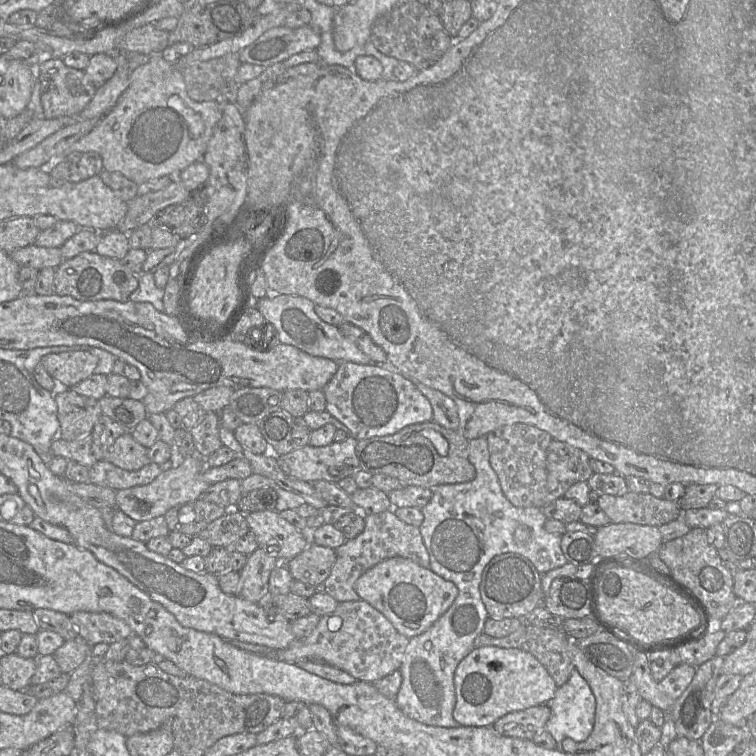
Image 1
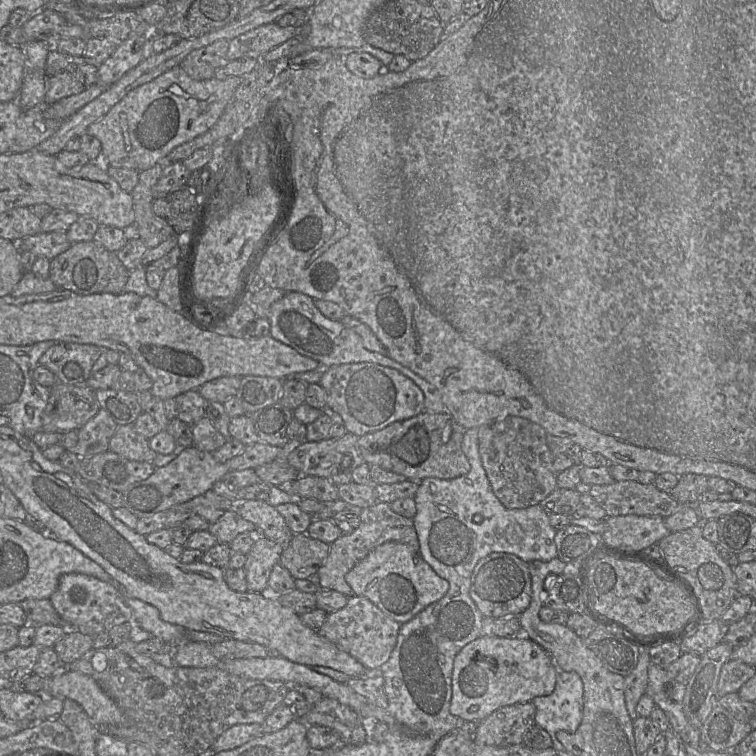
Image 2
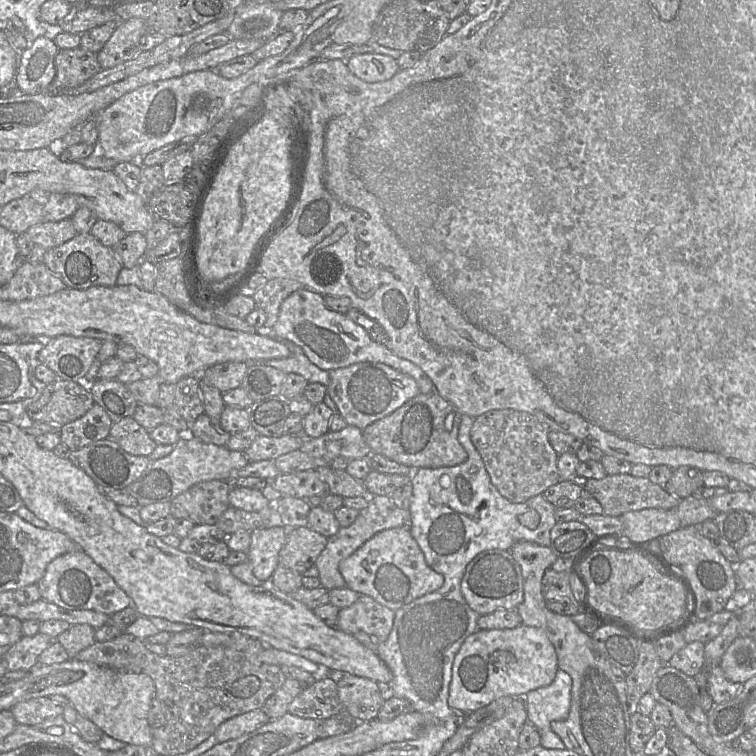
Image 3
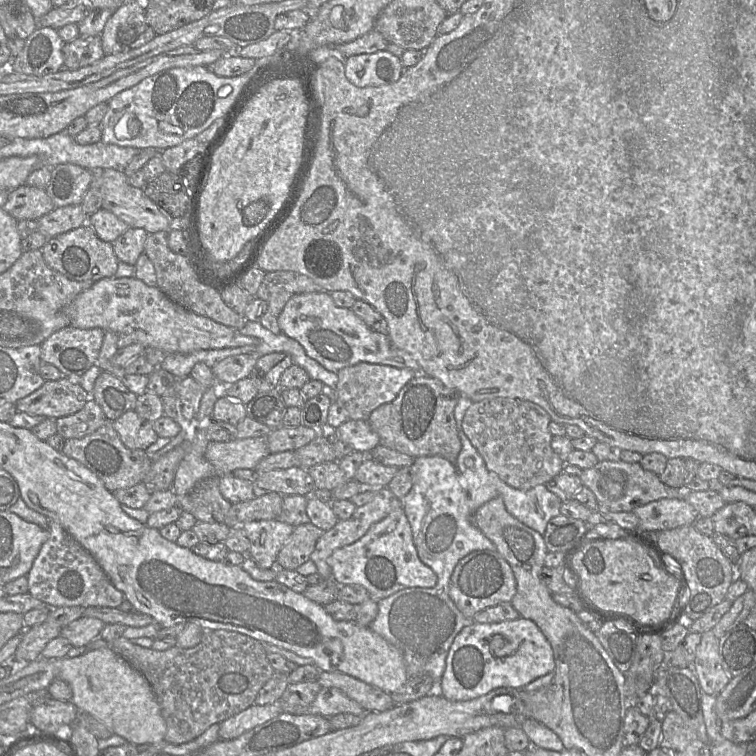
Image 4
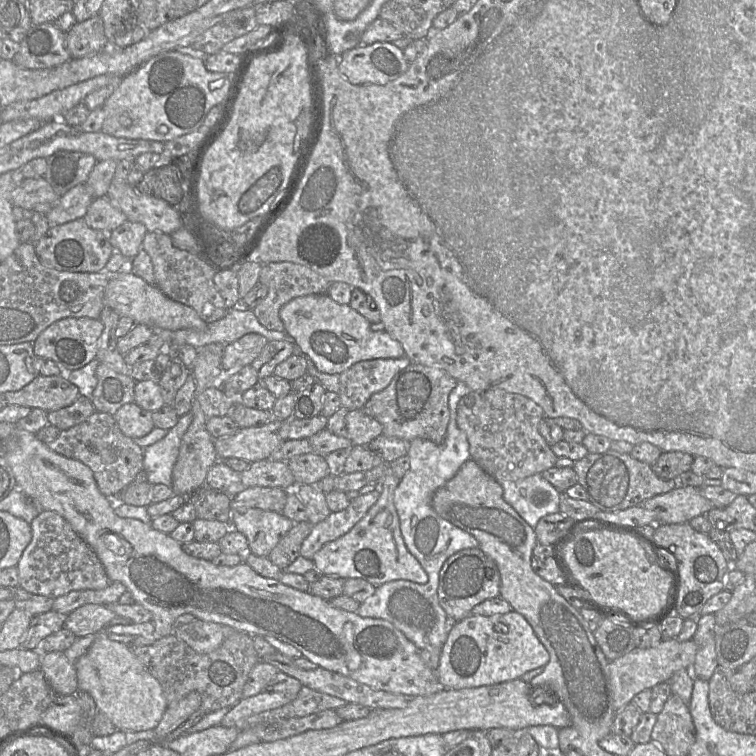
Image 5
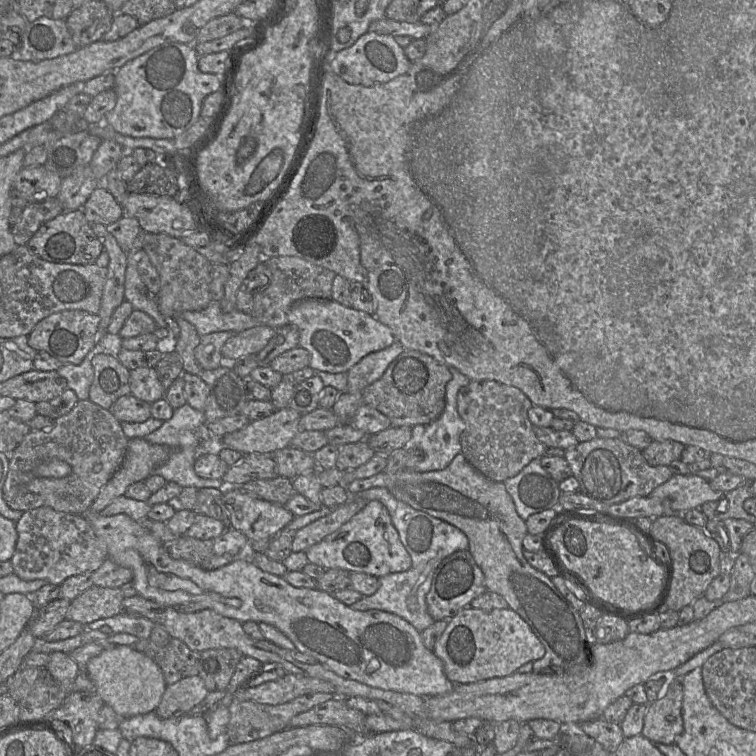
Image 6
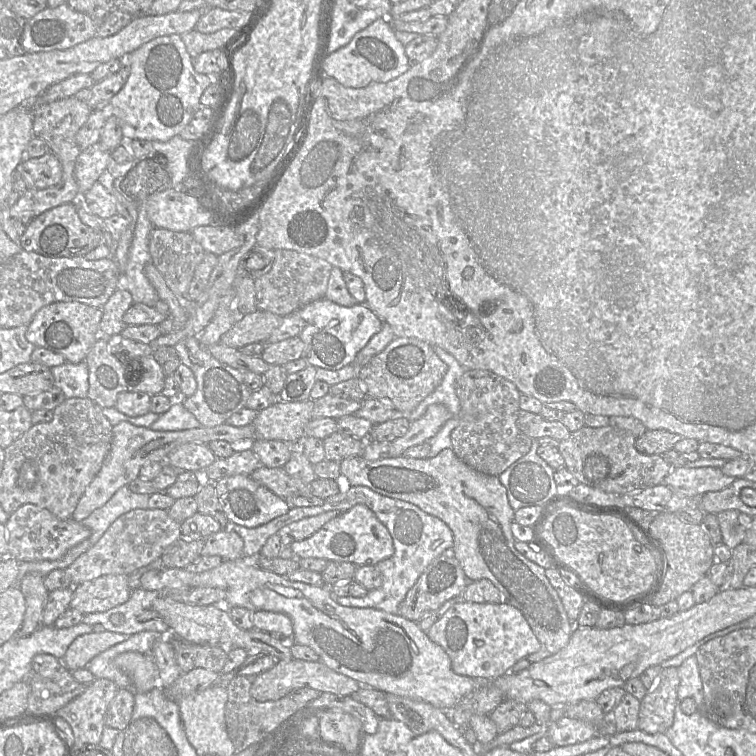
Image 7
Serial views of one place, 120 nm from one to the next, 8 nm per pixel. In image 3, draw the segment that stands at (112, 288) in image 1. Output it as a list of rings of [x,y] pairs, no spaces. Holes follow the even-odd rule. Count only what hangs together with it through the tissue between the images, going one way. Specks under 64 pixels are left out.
[[[78,233],[69,241],[50,249],[44,254],[44,264],[58,277],[67,288],[87,289],[93,286],[117,285],[118,275],[123,268],[114,248],[103,245],[91,233]]]

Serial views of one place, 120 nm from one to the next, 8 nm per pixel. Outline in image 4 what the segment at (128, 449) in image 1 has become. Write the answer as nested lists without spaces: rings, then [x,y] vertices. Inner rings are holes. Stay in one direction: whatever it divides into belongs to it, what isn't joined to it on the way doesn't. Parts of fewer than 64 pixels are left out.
[[[129,410],[122,414],[113,421],[113,426],[122,443],[129,449],[145,451],[158,439],[153,422],[142,418],[135,410]]]

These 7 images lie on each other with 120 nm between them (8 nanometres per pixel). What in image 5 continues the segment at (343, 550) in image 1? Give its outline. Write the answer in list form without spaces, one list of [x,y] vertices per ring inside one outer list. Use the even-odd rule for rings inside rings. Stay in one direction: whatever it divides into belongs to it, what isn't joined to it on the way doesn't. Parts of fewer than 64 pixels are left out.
[[[374,490],[351,500],[346,509],[331,512],[326,519],[313,526],[310,534],[302,543],[300,555],[313,560],[314,555],[326,543],[349,532],[367,514],[369,509],[377,502],[379,496],[380,493]]]

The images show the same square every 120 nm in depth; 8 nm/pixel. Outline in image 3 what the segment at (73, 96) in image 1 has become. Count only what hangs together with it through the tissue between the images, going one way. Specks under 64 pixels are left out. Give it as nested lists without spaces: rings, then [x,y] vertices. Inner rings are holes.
[[[79,46],[59,49],[55,57],[56,76],[51,89],[73,89],[81,86],[101,69],[97,53]]]

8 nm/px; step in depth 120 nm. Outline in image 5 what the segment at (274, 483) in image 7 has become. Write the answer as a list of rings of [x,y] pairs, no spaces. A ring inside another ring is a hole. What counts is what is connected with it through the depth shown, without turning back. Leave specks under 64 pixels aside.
[[[248,487],[233,497],[231,509],[234,506],[246,506],[282,513],[288,494],[289,490],[278,487]]]

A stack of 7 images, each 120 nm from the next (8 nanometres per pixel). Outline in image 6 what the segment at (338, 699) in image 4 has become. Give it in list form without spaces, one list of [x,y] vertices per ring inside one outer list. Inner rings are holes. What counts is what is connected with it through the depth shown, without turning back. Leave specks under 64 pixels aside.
[[[315,692],[301,695],[287,703],[268,705],[249,700],[240,701],[234,696],[234,699],[229,706],[230,722],[227,728],[229,741],[231,744],[252,742],[282,731],[289,726],[289,722],[294,716],[308,711],[314,706],[326,702],[334,697],[337,696],[329,693]]]

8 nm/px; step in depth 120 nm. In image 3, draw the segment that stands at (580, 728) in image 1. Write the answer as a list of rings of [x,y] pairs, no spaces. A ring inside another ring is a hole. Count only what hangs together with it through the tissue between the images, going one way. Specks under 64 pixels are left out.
[[[559,669],[550,685],[532,690],[523,697],[527,709],[527,722],[533,724],[539,731],[540,746],[544,748],[566,749],[561,738],[551,729],[551,722],[568,718],[571,688],[571,676]]]

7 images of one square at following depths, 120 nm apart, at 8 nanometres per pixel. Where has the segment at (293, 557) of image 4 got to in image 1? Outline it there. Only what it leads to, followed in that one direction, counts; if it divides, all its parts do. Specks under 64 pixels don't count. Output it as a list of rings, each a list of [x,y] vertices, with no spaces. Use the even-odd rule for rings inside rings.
[[[310,542],[309,545],[298,555],[286,564],[294,580],[317,587],[322,585],[330,574],[331,568],[335,563],[335,549],[317,545]]]

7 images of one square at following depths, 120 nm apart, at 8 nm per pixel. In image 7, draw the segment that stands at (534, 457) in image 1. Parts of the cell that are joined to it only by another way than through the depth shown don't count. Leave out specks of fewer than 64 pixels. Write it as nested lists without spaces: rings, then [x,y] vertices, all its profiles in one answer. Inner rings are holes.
[[[465,370],[457,381],[457,396],[460,402],[459,424],[451,433],[452,450],[457,457],[481,473],[498,476],[526,455],[532,447],[533,439],[521,432],[516,424],[520,410],[520,395],[512,382],[491,371]]]

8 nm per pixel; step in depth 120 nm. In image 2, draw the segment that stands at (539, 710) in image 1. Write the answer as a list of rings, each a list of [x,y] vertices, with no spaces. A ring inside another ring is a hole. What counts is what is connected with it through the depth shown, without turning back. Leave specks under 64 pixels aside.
[[[532,702],[504,706],[478,723],[473,736],[476,747],[507,747],[523,744],[527,731],[535,725]]]

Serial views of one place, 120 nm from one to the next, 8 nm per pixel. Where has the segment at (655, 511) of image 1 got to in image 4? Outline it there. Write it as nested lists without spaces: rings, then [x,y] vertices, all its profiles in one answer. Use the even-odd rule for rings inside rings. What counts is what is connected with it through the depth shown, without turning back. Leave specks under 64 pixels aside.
[[[622,460],[598,461],[595,466],[583,469],[579,477],[582,484],[595,495],[597,510],[601,513],[628,512],[663,498],[684,497],[683,489],[665,485],[659,475],[645,470],[640,463],[627,463]]]

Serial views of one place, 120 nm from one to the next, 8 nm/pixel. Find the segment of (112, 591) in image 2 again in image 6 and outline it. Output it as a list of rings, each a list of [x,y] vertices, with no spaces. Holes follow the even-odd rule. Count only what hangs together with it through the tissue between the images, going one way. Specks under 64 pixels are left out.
[[[48,506],[27,510],[16,522],[18,539],[11,558],[14,573],[22,580],[45,580],[61,585],[67,578],[97,570],[108,558],[106,545],[82,515],[59,512]]]

